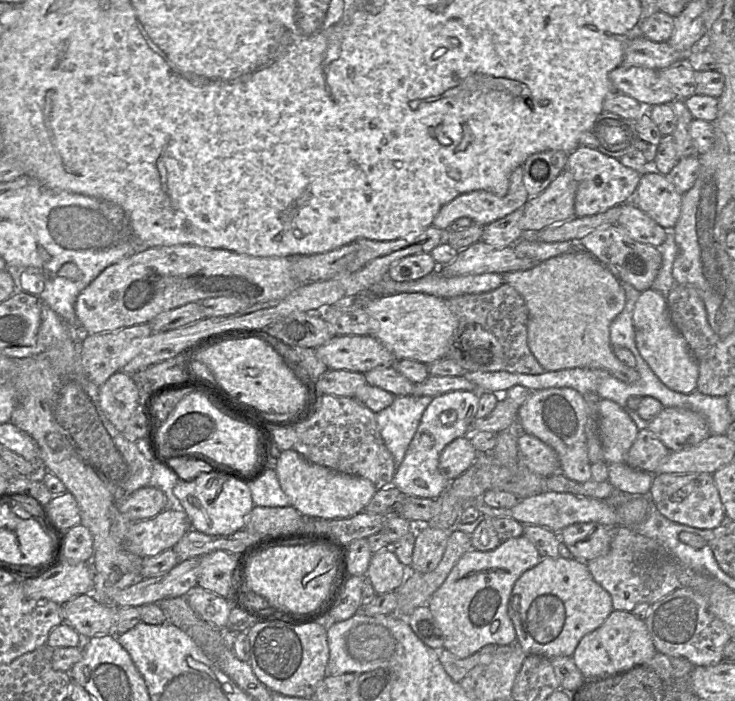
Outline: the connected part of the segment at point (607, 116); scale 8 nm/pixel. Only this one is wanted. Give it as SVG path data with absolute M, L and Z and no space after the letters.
M602 111L582 130L579 144L619 159L638 148L635 120Z

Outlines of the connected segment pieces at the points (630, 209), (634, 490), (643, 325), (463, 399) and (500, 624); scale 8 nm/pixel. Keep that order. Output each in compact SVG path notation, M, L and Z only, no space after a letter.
M633 202L621 205L621 213L616 225L620 226L632 239L659 247L666 239L667 231Z
M626 463L609 464L608 473L608 481L616 491L648 496L654 474L635 469Z
M652 288L641 292L632 319L637 349L656 376L676 392L690 394L695 391L699 375L698 363L685 338L670 319L666 297Z
M451 391L433 397L421 417L401 465L394 474L391 486L407 496L425 499L439 498L449 484L438 467L440 454L453 440L471 435L478 404L479 394L471 391Z
M524 535L501 542L494 550L470 549L451 569L445 581L427 602L443 634L443 647L466 658L488 644L507 645L516 641L508 614L508 602L517 579L543 558Z

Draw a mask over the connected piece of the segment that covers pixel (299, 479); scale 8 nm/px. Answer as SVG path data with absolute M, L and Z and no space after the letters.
M294 449L281 452L275 471L284 493L291 506L302 515L323 519L345 519L364 511L377 492L375 485L368 479L337 472L313 463Z

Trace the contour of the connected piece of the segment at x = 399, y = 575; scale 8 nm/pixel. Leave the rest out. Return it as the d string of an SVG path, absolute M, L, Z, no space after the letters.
M389 547L373 553L366 579L370 581L377 594L382 594L395 591L402 585L407 574L408 568Z

